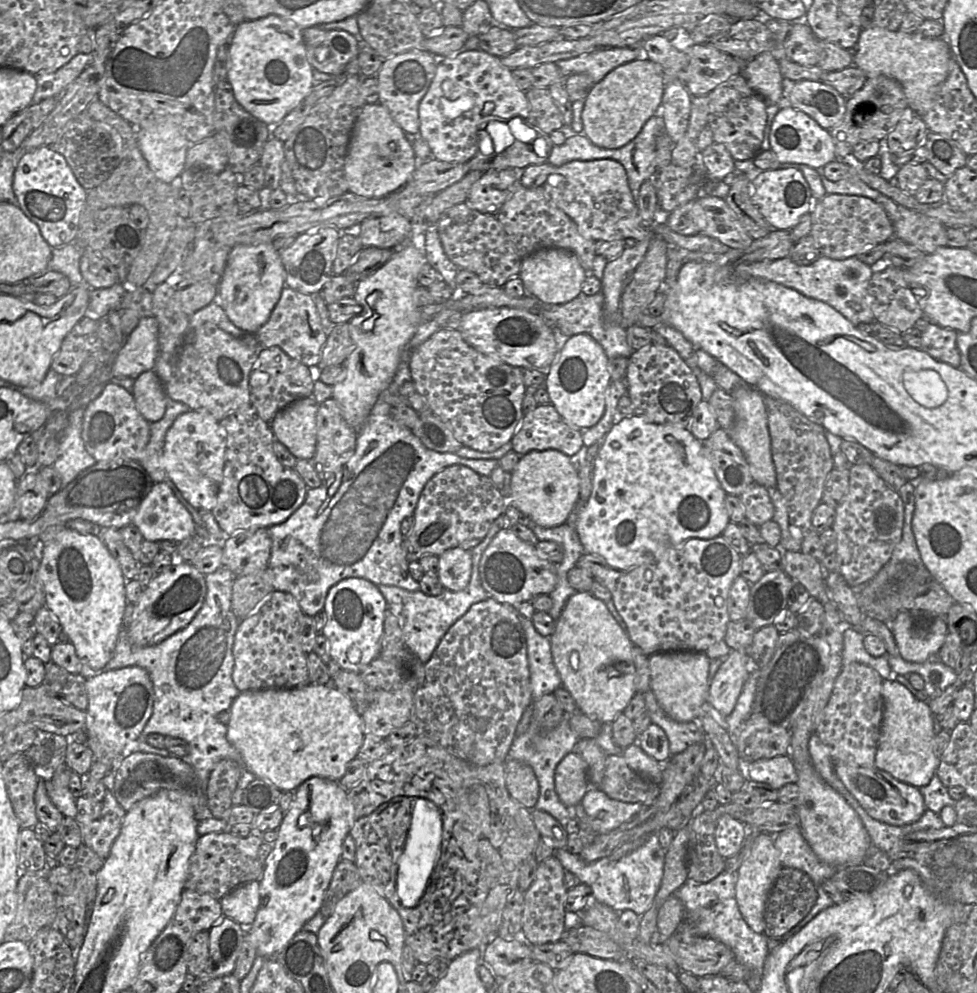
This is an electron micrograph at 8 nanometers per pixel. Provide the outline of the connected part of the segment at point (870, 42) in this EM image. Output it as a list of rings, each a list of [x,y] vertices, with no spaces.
[[[875,25],[861,30],[852,54],[853,65],[864,71],[867,78],[884,75],[899,82],[909,108],[921,117],[930,109],[935,87],[947,78],[952,58],[945,37],[927,38],[917,33],[890,31]]]

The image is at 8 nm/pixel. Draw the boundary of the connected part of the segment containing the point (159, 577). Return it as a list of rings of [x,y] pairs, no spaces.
[[[173,559],[172,565],[155,573],[134,605],[128,637],[136,646],[158,644],[188,625],[202,607],[207,593],[205,575],[190,562]]]

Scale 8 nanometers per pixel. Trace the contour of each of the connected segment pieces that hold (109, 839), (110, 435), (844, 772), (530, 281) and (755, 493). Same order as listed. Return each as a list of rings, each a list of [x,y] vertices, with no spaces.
[[[88,777],[80,797],[76,799],[77,821],[83,843],[92,849],[99,857],[106,859],[114,841],[118,837],[126,811],[121,807],[113,792],[105,787],[102,781],[93,781]]]
[[[107,383],[102,393],[85,409],[82,439],[87,452],[97,462],[118,459],[138,461],[150,439],[150,424],[138,411],[132,393],[119,385]]]
[[[833,761],[834,770],[847,790],[868,815],[889,825],[904,826],[918,821],[926,810],[919,788],[895,779],[876,767],[849,765]]]
[[[546,248],[523,258],[519,277],[526,294],[545,305],[563,305],[582,293],[582,284],[587,277],[587,272],[573,251],[563,248]]]
[[[751,484],[740,496],[744,506],[745,517],[756,526],[772,520],[774,506],[767,488],[760,484]]]

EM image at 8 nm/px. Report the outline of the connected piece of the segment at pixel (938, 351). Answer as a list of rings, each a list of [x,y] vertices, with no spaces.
[[[935,323],[929,324],[922,333],[920,350],[932,358],[961,368],[961,355],[957,347],[958,332],[951,328],[943,328]]]

